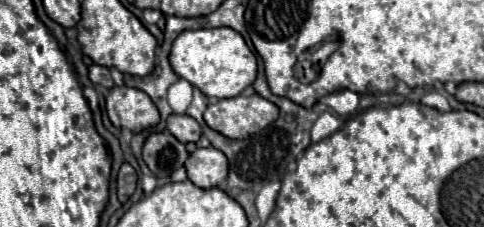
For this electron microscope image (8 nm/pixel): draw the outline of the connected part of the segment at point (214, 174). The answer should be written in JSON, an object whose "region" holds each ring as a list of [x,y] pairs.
{"region":[[[213,146],[197,148],[193,154],[189,154],[185,170],[187,178],[203,190],[223,188],[229,174],[229,162],[227,156],[221,150],[215,150]]]}

